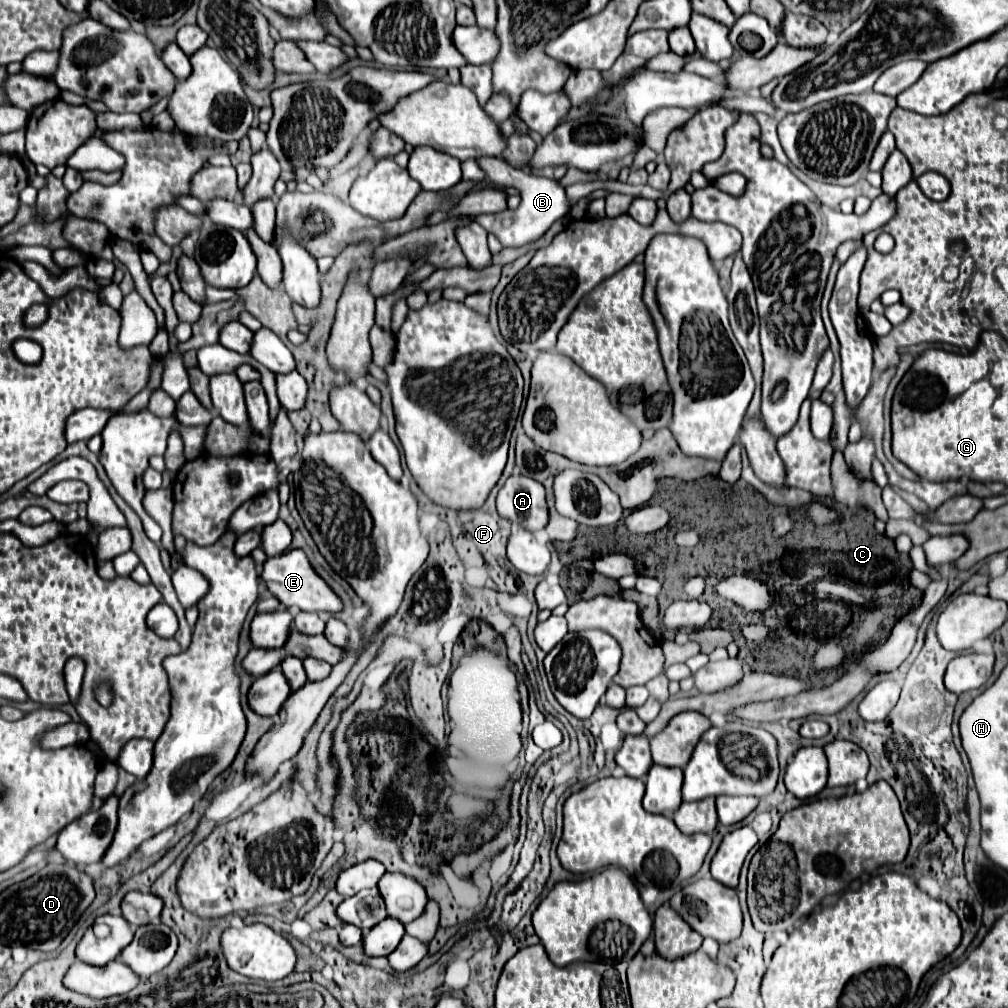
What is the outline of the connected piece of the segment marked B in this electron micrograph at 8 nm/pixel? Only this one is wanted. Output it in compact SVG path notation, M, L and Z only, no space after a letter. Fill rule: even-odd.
M478 157L476 163L484 169L484 173L488 173L488 179L496 185L510 185L520 189L520 205L516 209L504 209L496 215L480 215L476 217L476 221L488 231L494 233L498 237L498 241L504 247L522 247L534 239L538 239L542 233L548 231L548 227L556 221L568 215L570 211L570 203L566 199L564 187L560 187L554 179L546 179L546 177L532 177L528 171L524 169L516 169L512 165L508 165L504 159L500 157Z

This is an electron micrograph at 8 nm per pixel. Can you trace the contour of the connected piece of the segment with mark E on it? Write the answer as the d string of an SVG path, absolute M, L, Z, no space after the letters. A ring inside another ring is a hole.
M294 549L288 553L282 553L280 557L272 557L266 559L264 569L260 573L262 581L266 583L266 587L270 589L270 593L284 603L286 607L296 607L300 611L340 611L342 609L342 601L336 597L336 593L316 575L316 571L312 569L312 565L308 563L308 557L304 555L304 551Z

